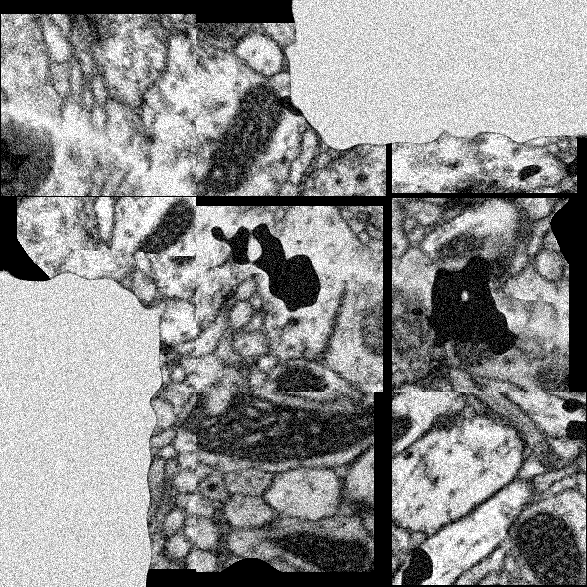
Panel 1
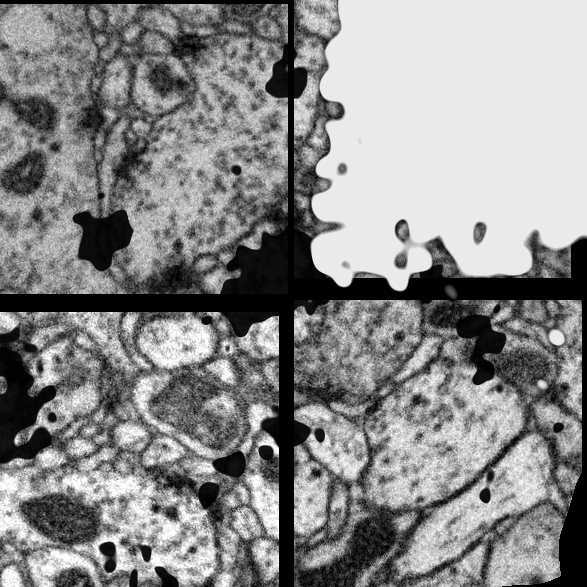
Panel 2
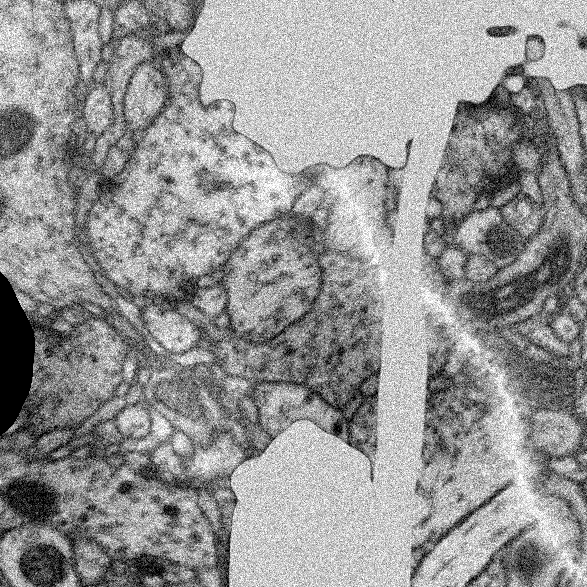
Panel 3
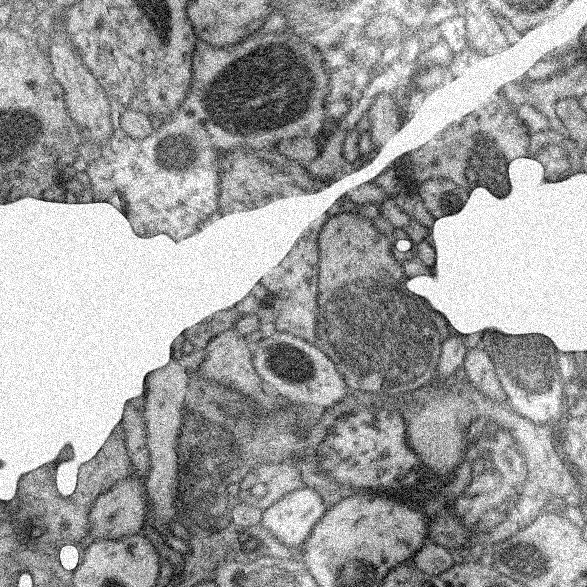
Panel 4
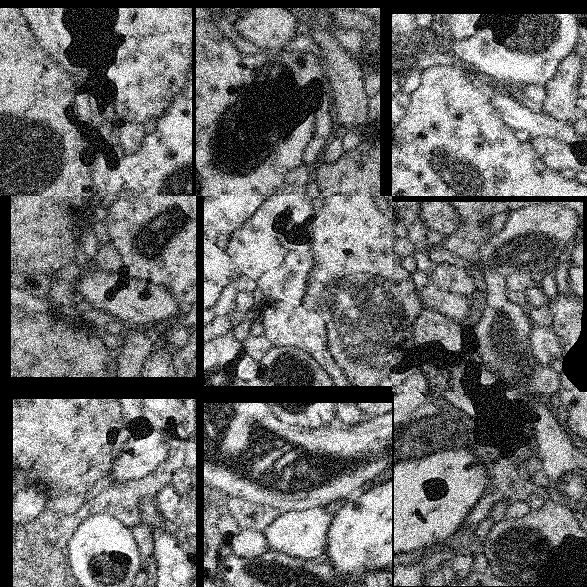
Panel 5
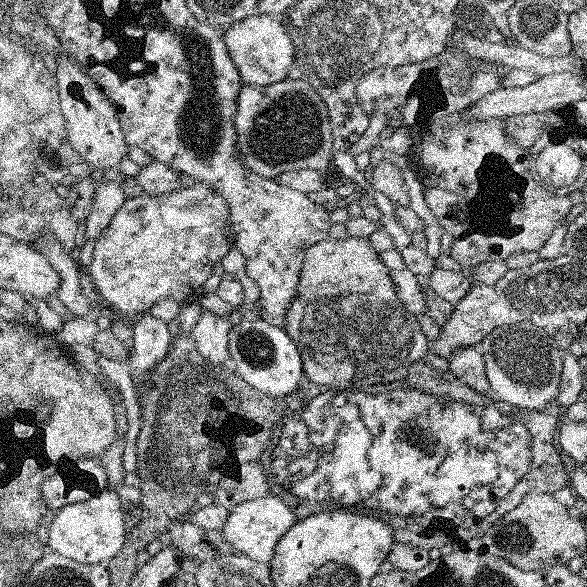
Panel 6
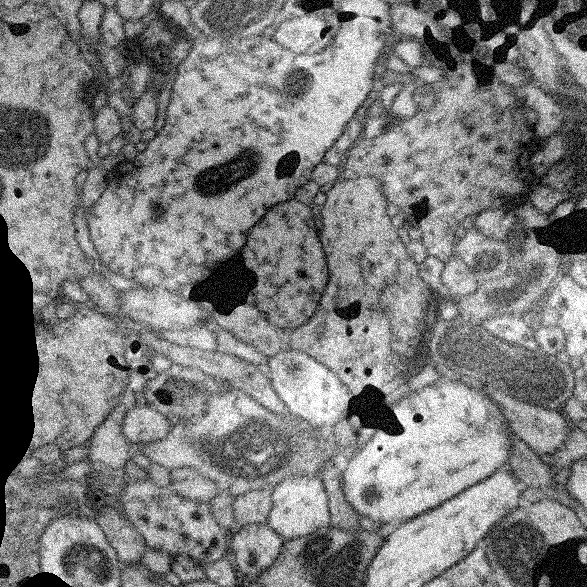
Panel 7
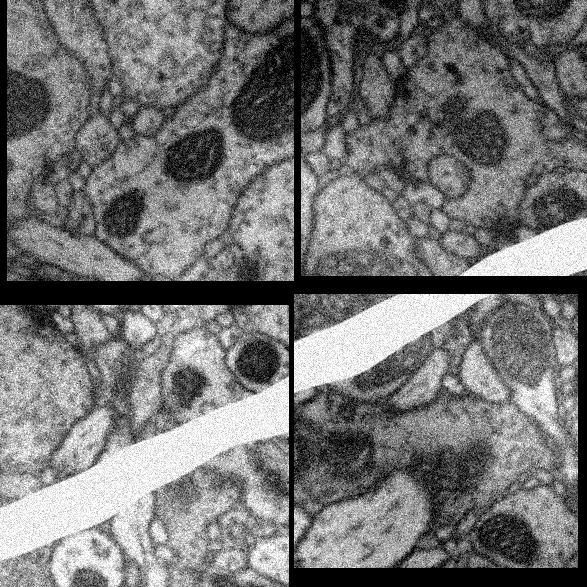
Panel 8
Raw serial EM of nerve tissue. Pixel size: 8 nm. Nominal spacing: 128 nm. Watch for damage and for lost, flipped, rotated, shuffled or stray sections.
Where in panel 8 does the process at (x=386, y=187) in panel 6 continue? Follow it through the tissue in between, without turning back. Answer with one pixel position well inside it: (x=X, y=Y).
(x=379, y=90)

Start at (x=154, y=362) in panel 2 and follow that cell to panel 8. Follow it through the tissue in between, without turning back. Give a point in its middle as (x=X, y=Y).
(x=83, y=256)

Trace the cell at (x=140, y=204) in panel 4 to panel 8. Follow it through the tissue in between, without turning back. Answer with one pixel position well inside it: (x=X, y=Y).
(x=162, y=194)

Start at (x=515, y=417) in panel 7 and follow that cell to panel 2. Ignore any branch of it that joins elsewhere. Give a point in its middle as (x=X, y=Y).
(x=571, y=440)

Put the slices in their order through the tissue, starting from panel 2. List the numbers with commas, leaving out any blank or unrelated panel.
2, 3, 7, 1, 5, 8, 4, 6

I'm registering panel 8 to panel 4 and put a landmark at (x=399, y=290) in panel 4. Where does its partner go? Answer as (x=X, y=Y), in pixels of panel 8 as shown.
(x=394, y=260)

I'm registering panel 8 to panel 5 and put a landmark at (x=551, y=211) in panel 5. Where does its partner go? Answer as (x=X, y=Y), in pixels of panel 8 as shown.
(x=566, y=175)

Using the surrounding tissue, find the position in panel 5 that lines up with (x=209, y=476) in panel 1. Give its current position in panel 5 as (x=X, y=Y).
(x=224, y=510)

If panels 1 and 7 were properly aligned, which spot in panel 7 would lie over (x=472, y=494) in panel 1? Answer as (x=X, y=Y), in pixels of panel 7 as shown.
(x=440, y=496)

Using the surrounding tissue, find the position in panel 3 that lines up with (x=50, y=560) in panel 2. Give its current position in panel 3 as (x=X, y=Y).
(x=21, y=543)

